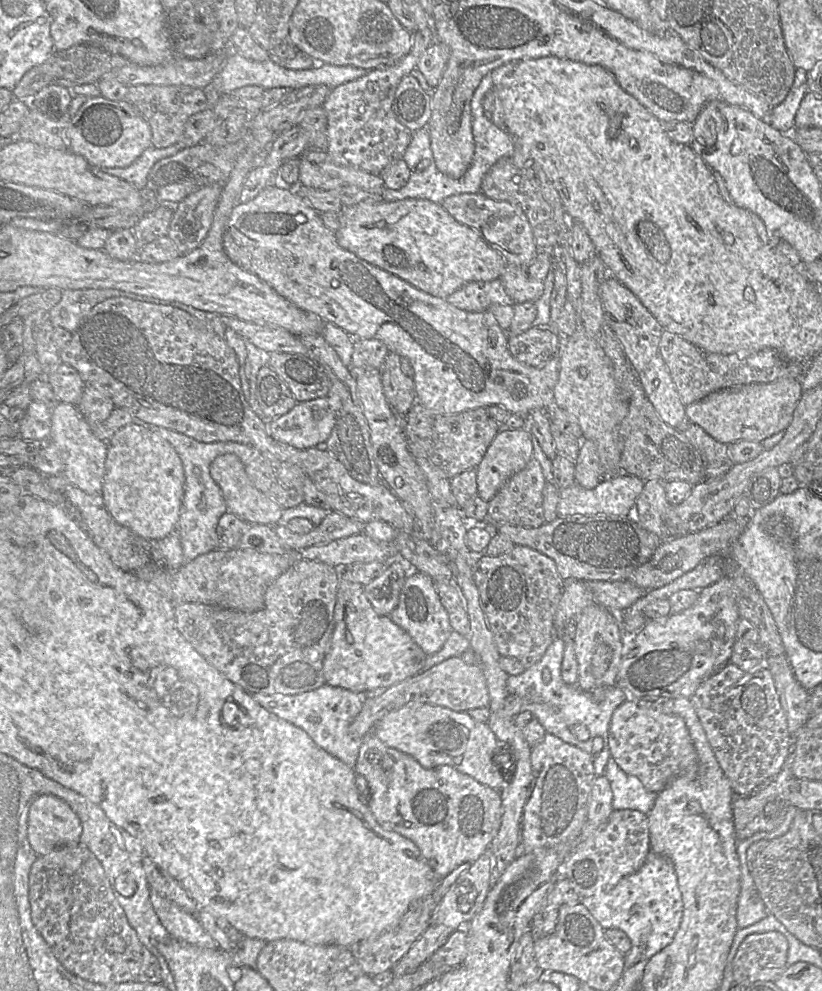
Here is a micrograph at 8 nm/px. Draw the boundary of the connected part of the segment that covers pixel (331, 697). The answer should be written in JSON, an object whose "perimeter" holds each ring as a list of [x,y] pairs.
{"perimeter":[[[327,684],[300,694],[250,694],[261,707],[277,717],[303,729],[317,746],[354,767],[361,745],[361,739],[353,738],[349,728],[355,717],[361,711],[365,693],[356,693],[340,687]]]}

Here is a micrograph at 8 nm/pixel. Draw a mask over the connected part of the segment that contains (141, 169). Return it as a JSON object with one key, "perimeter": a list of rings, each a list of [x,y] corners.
{"perimeter":[[[172,145],[166,148],[150,146],[144,153],[126,168],[100,169],[104,173],[118,177],[139,190],[145,188],[148,175],[153,166],[162,159],[171,157],[181,150],[181,145]]]}

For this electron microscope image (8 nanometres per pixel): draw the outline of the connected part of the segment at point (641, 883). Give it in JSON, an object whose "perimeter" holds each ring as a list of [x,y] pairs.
{"perimeter":[[[651,851],[637,872],[606,891],[580,899],[579,903],[587,908],[604,930],[616,928],[627,935],[631,947],[624,955],[624,969],[647,961],[667,946],[673,940],[683,914],[681,893],[672,863]]]}

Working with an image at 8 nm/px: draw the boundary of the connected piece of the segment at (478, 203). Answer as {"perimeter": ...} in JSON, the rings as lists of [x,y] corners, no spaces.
{"perimeter":[[[482,193],[452,195],[445,198],[440,205],[456,221],[474,229],[491,249],[502,256],[506,264],[527,268],[540,251],[527,217],[516,205],[491,199]]]}

